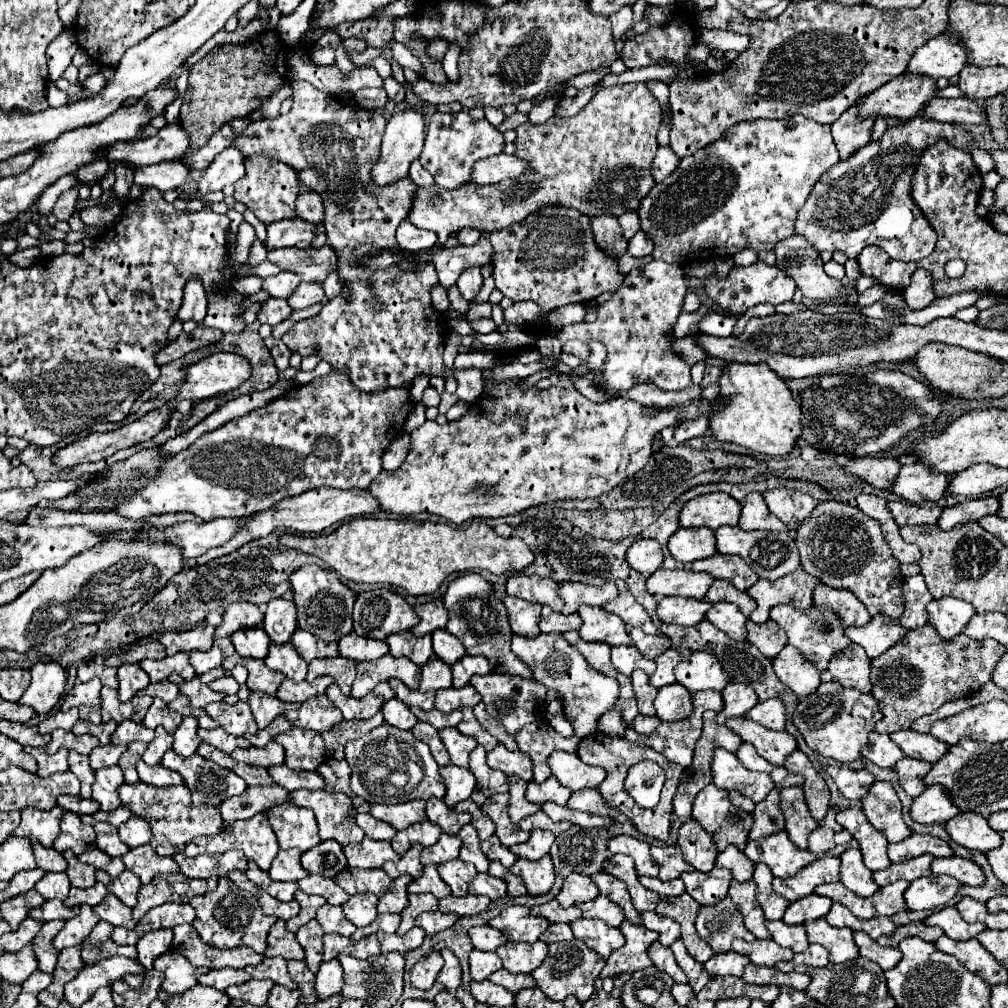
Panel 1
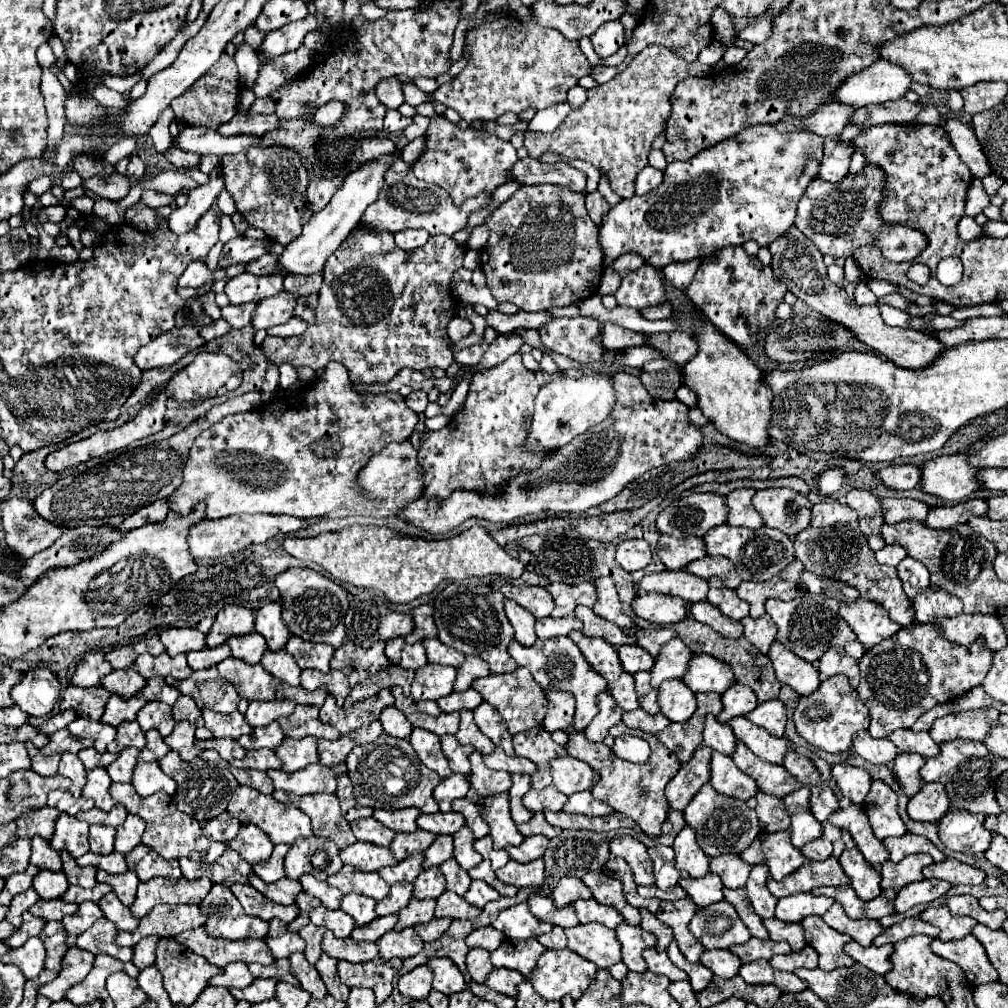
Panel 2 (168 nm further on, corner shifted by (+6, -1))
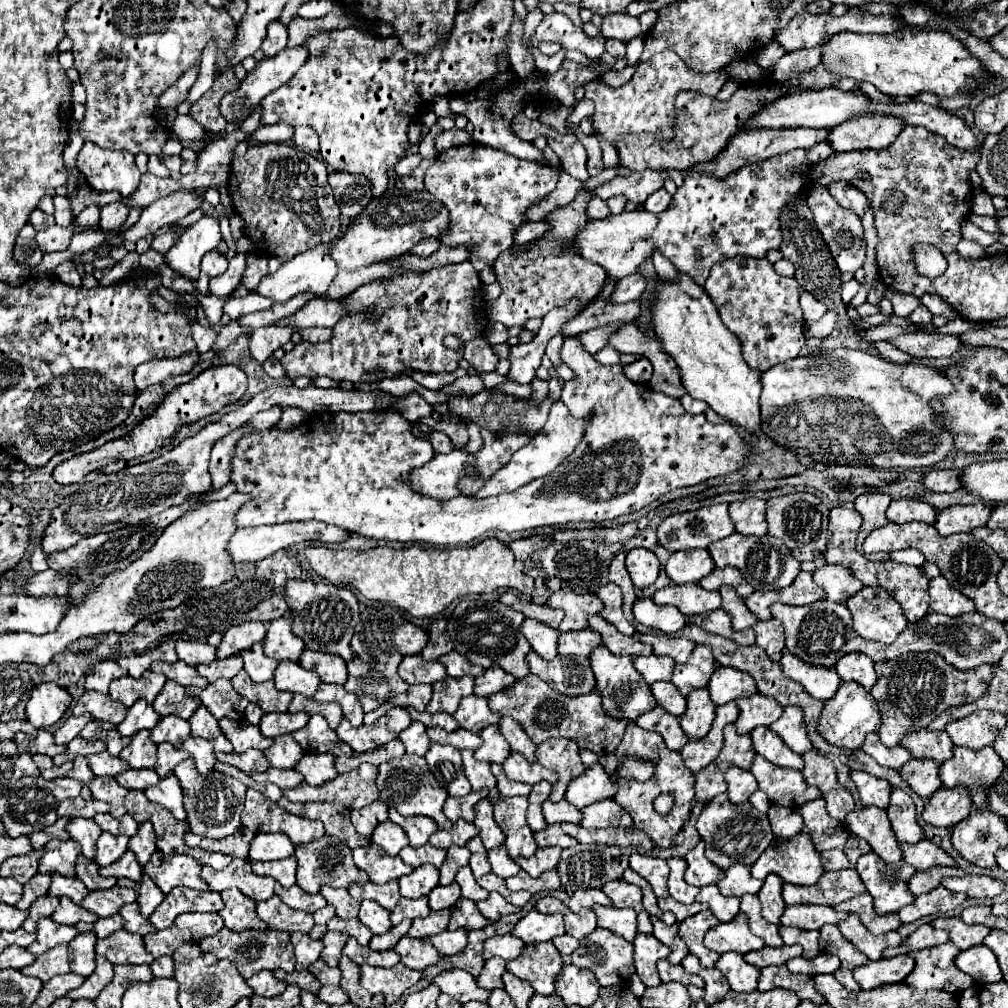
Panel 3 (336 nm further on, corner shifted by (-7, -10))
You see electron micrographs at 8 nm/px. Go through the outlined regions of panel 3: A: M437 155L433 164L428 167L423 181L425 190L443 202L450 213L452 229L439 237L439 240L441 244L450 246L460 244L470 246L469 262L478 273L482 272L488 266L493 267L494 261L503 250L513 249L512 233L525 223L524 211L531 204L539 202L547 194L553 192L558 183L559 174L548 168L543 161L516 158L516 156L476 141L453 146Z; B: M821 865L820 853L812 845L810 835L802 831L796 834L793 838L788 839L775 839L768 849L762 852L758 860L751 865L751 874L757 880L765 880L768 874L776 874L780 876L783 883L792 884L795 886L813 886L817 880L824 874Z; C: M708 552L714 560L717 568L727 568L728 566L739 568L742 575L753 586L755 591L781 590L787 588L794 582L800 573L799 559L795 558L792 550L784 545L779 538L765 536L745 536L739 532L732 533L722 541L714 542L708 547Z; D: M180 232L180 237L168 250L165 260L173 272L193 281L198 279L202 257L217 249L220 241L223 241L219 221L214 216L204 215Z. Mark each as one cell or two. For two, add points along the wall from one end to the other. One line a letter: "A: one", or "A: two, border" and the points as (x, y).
A: one
B: one
C: one
D: one

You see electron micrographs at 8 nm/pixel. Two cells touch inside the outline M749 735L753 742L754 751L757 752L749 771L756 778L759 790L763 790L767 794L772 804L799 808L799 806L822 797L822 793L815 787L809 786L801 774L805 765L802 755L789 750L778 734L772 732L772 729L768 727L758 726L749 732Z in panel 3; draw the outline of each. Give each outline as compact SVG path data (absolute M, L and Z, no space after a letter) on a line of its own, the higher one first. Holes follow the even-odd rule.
M758 726L749 732L749 735L753 742L754 751L775 766L798 771L804 768L805 763L802 755L789 750L778 734L772 732L772 729Z
M758 753L754 755L749 771L756 778L759 790L767 794L772 804L799 808L822 797L819 790L806 783L801 771L775 766Z

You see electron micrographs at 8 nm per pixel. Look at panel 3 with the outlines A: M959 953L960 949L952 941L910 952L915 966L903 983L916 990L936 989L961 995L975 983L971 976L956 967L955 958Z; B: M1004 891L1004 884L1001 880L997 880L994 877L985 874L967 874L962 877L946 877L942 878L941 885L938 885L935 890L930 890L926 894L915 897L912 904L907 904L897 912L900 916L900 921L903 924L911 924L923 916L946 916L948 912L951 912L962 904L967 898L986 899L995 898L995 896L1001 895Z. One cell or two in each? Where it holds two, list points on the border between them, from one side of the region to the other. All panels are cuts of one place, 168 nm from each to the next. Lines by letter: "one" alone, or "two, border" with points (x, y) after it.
A: one
B: two, border (940, 885), (952, 891), (963, 892), (968, 897)

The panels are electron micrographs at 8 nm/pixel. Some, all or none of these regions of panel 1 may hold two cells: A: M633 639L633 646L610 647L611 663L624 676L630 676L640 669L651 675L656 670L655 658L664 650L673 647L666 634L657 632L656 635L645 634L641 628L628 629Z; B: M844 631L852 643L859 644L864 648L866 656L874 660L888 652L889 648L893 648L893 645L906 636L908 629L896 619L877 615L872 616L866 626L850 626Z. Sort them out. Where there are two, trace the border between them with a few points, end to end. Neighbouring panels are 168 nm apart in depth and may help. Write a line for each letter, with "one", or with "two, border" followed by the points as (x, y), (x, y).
A: two, border (634, 644), (645, 657), (653, 660)
B: one

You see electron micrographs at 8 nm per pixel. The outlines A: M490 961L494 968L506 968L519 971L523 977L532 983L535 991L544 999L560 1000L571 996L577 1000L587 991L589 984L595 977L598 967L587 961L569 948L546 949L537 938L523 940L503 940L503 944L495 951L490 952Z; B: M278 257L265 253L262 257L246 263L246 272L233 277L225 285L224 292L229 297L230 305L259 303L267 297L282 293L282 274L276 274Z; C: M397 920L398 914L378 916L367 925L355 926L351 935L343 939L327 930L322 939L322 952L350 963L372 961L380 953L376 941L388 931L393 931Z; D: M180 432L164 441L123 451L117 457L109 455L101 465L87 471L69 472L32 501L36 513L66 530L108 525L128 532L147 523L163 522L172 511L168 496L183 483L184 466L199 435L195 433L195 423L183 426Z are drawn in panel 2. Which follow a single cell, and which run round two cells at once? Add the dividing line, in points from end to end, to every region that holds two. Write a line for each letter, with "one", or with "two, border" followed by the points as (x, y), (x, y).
A: two, border (546, 949), (538, 957), (536, 965), (527, 979)
B: two, border (245, 272), (257, 275), (274, 273)
C: two, border (350, 935), (357, 941), (375, 942)
D: two, border (167, 497), (157, 498), (141, 506), (116, 526)

